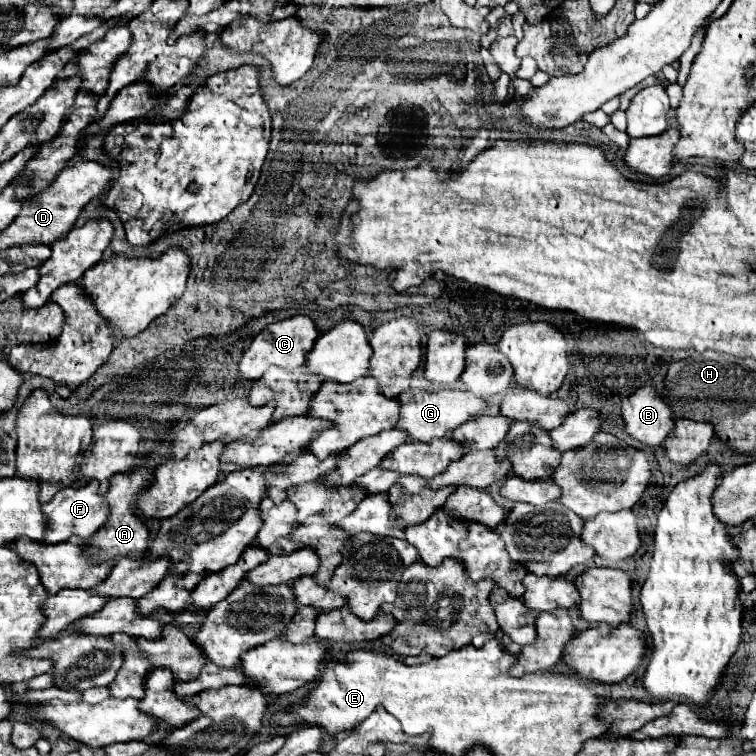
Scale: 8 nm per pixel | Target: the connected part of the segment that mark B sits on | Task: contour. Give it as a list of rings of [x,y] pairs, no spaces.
[[[644,383],[622,399],[622,417],[630,437],[654,449],[674,427],[672,409],[652,383]]]

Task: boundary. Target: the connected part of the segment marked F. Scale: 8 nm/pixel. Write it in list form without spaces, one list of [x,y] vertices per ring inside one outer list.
[[[92,481],[80,489],[66,487],[58,491],[50,503],[42,505],[42,511],[50,521],[50,529],[44,535],[44,543],[62,543],[68,541],[70,535],[76,535],[80,539],[90,539],[108,519],[108,499],[106,495],[98,493],[98,485]]]

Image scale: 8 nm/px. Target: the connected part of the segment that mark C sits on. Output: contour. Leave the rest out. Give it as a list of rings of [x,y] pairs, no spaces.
[[[294,315],[294,317],[288,317],[288,319],[282,319],[282,321],[276,321],[272,325],[268,325],[264,331],[260,331],[252,345],[248,347],[248,351],[244,353],[242,361],[238,363],[238,379],[240,381],[256,381],[264,375],[264,371],[272,365],[276,367],[282,367],[282,369],[288,369],[288,371],[294,371],[298,367],[304,365],[304,359],[308,355],[308,351],[312,351],[312,343],[316,341],[316,337],[320,335],[316,323],[306,317],[306,315]]]

